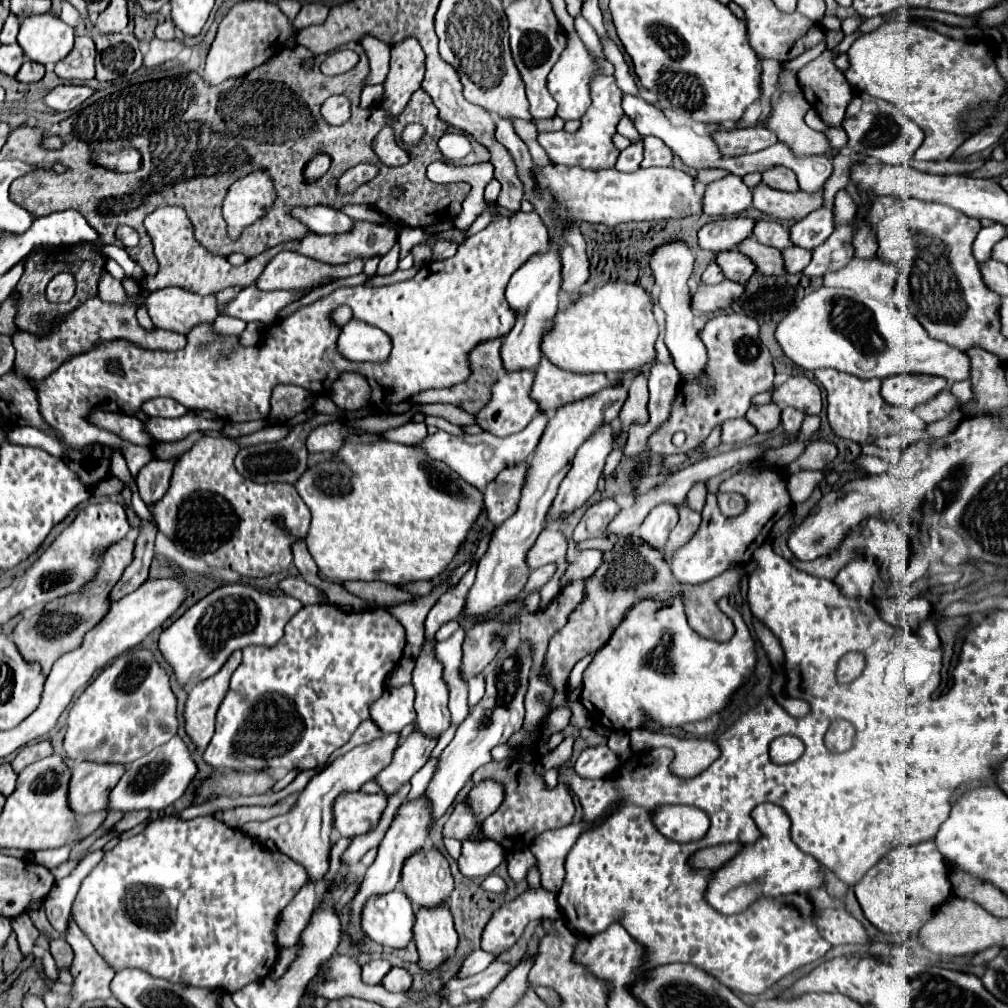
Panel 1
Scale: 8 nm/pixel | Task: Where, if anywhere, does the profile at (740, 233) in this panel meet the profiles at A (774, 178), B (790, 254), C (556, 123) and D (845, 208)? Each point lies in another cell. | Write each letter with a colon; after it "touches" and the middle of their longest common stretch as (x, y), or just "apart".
A: apart
B: apart
C: apart
D: apart

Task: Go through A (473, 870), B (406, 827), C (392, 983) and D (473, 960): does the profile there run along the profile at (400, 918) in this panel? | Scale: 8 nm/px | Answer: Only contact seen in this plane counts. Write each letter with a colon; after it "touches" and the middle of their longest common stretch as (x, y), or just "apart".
A: apart
B: touches (365, 905)
C: apart
D: apart

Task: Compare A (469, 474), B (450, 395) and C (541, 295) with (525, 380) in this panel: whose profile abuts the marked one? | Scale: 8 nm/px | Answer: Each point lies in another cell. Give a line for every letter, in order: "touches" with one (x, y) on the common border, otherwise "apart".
A: touches (514, 432)
B: touches (492, 391)
C: touches (519, 369)

